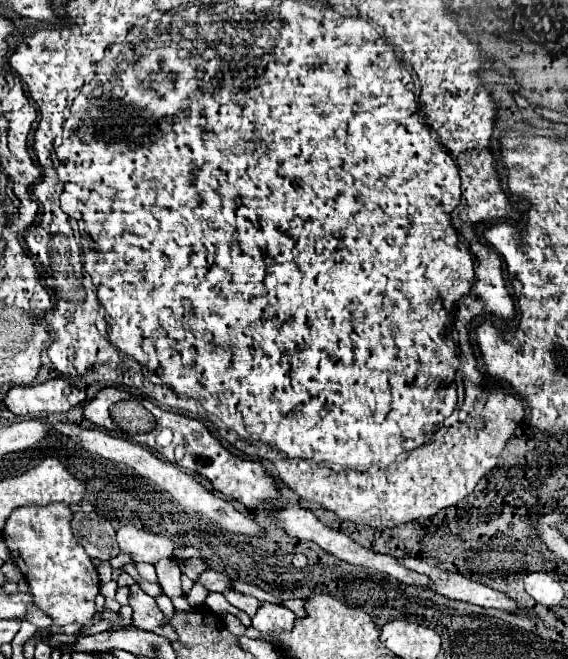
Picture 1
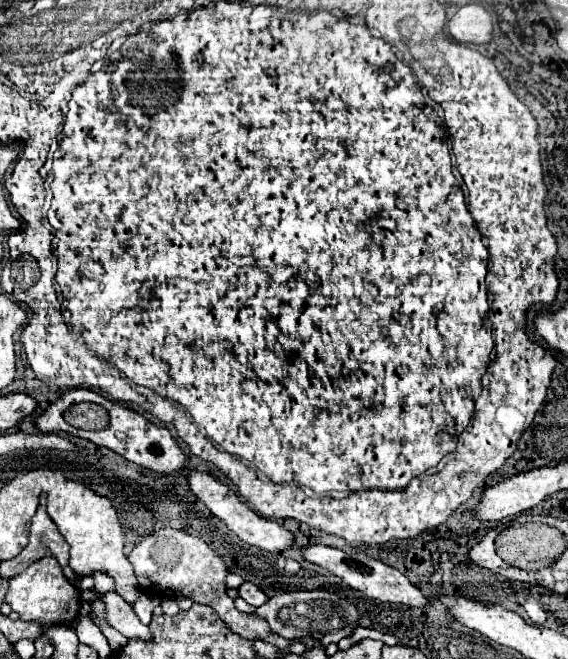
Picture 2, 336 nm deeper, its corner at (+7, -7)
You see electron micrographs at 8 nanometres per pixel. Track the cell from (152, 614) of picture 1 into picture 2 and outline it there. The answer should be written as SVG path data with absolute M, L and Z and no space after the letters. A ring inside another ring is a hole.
M110 591L110 593L104 593L104 603L106 603L106 619L108 623L120 631L124 637L132 639L146 639L146 641L152 641L152 633L148 629L148 625L144 625L130 603L126 603L116 591Z

